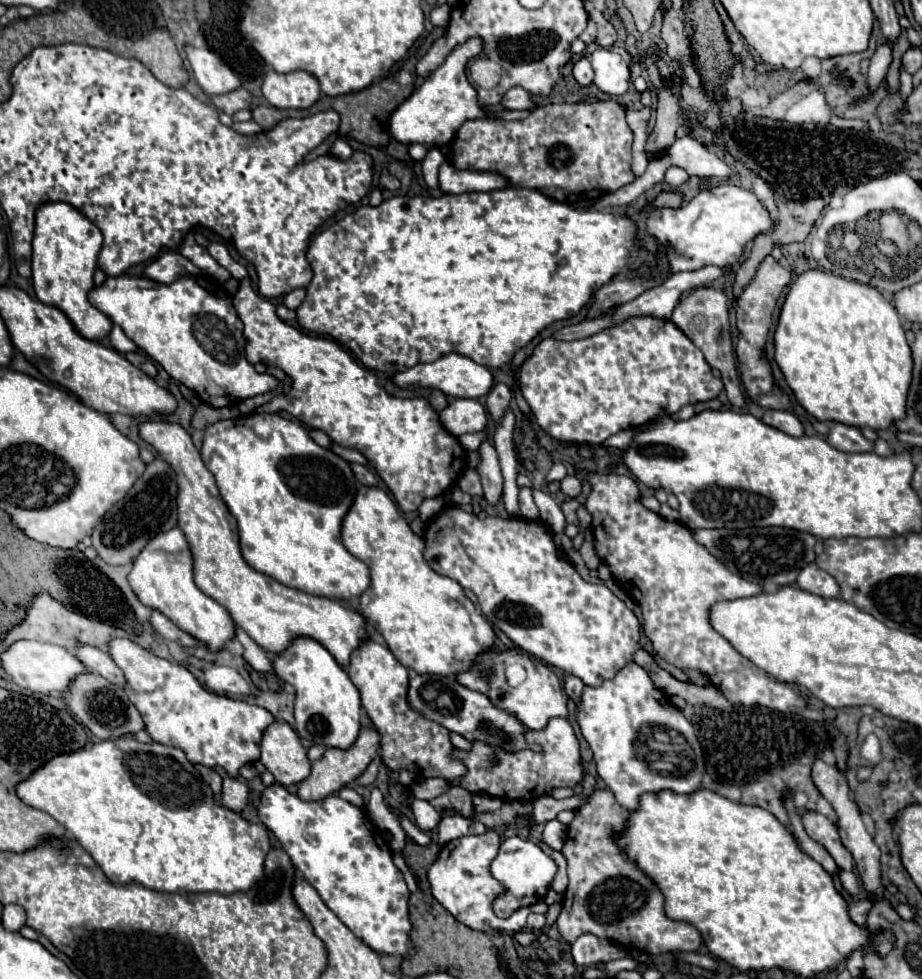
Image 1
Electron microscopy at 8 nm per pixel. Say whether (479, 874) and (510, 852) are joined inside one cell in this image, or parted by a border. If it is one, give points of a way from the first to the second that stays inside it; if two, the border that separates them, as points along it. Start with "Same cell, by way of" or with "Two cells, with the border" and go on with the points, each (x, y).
Two cells, with the border (503, 839), (499, 853), (490, 867), (490, 873), (503, 887), (502, 895), (494, 899), (493, 908), (495, 911)

